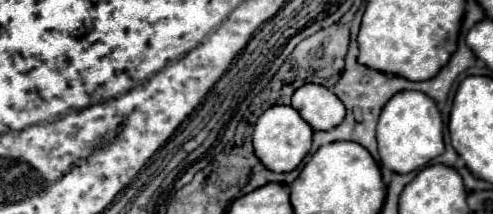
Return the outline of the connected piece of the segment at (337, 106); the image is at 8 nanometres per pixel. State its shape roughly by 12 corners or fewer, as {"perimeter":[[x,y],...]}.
{"perimeter":[[304,85],[292,107],[314,131],[330,131],[346,115],[322,85]]}

